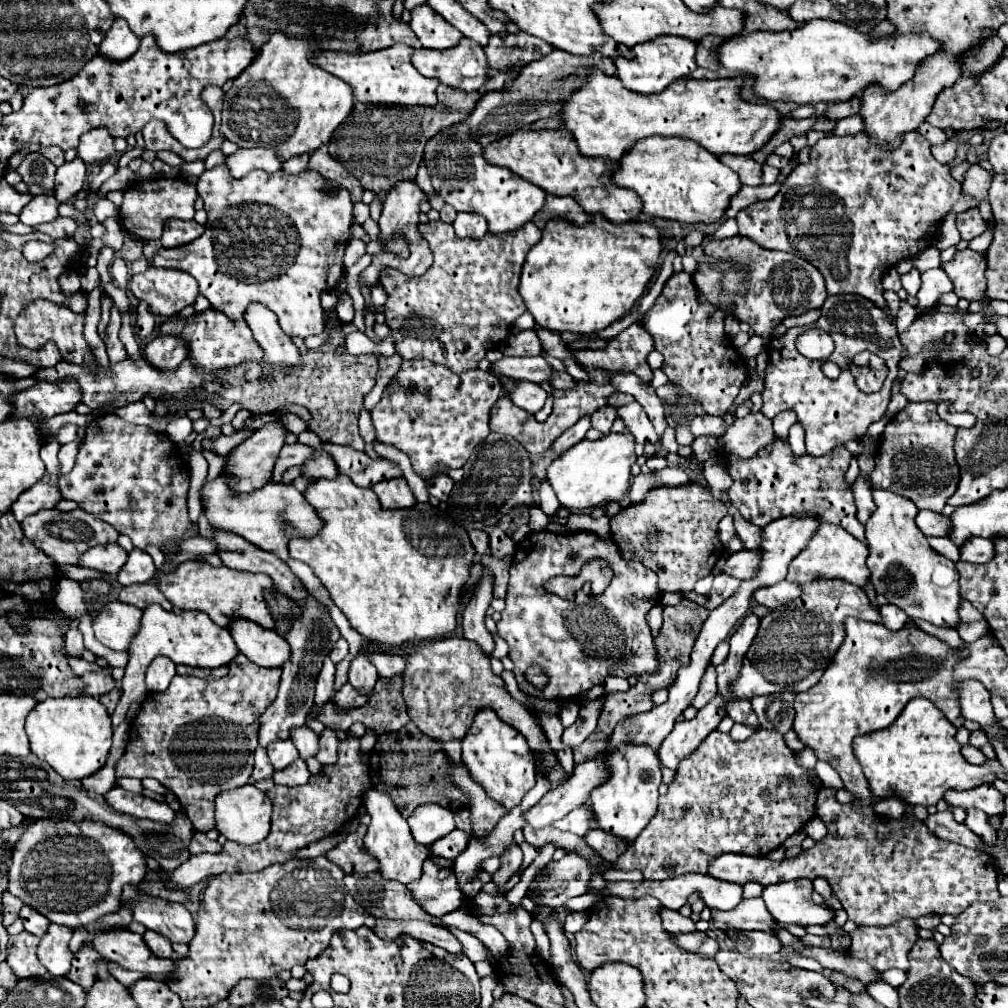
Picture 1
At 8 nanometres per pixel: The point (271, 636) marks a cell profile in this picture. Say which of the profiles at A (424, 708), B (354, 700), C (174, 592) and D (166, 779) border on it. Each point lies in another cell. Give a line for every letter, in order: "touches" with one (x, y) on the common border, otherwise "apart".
A: apart
B: apart
C: touches (249, 620)
D: touches (257, 664)

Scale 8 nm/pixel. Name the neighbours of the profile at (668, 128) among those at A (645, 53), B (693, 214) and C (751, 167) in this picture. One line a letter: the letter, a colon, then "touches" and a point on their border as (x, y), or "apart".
A: touches (646, 94)
B: touches (670, 136)
C: touches (735, 154)

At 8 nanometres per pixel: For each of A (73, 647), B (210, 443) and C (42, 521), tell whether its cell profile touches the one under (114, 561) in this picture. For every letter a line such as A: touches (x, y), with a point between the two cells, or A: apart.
A: apart
B: apart
C: touches (92, 547)

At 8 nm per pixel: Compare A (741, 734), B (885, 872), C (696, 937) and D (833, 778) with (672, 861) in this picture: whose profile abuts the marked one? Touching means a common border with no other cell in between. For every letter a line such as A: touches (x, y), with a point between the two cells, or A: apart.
A: touches (742, 740)
B: touches (734, 853)
C: apart
D: touches (816, 780)

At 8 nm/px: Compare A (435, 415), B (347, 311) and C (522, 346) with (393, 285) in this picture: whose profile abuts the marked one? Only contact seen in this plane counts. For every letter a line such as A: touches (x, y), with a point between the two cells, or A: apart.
A: touches (441, 365)
B: apart
C: touches (504, 339)

